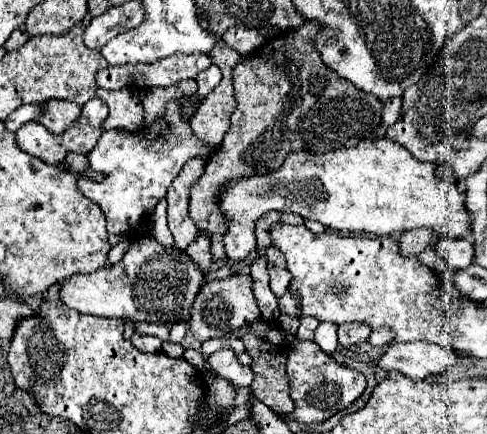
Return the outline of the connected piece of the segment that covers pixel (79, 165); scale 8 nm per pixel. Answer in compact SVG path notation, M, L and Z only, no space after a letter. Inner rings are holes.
M68 153L66 163L68 163L68 167L70 167L70 171L72 171L72 173L88 175L88 177L92 177L94 181L102 181L102 179L104 179L104 177L102 177L102 173L96 173L96 171L90 167L88 157L84 157L84 155L80 155L80 153Z

